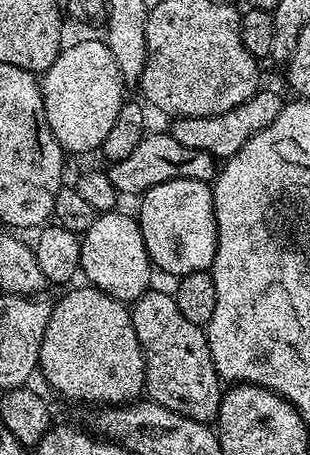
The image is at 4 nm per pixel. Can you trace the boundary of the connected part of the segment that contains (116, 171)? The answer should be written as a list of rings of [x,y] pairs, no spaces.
[[[148,132],[137,143],[137,147],[126,159],[110,162],[106,170],[109,179],[120,194],[138,194],[149,187],[157,187],[157,183],[169,183],[177,179],[193,179],[194,181],[214,182],[217,176],[217,161],[210,153],[197,151],[197,147],[185,147],[171,137],[170,132]]]

